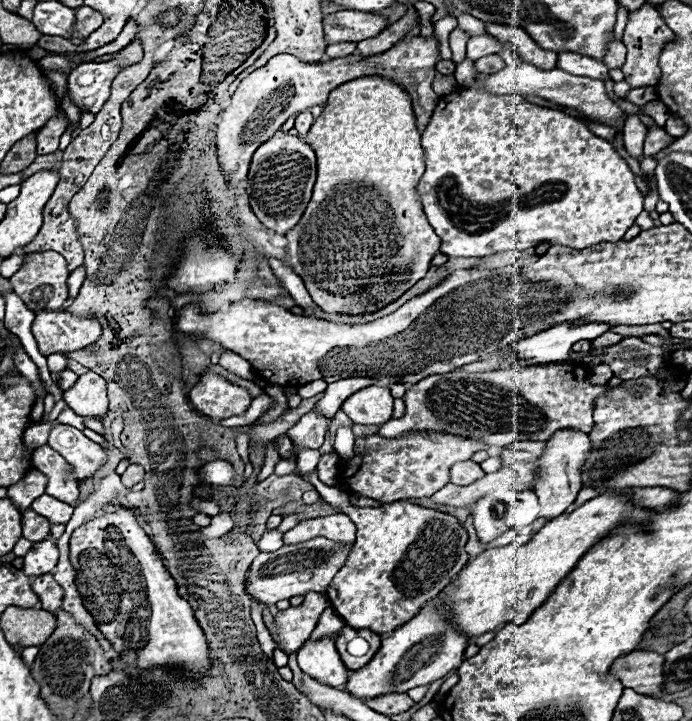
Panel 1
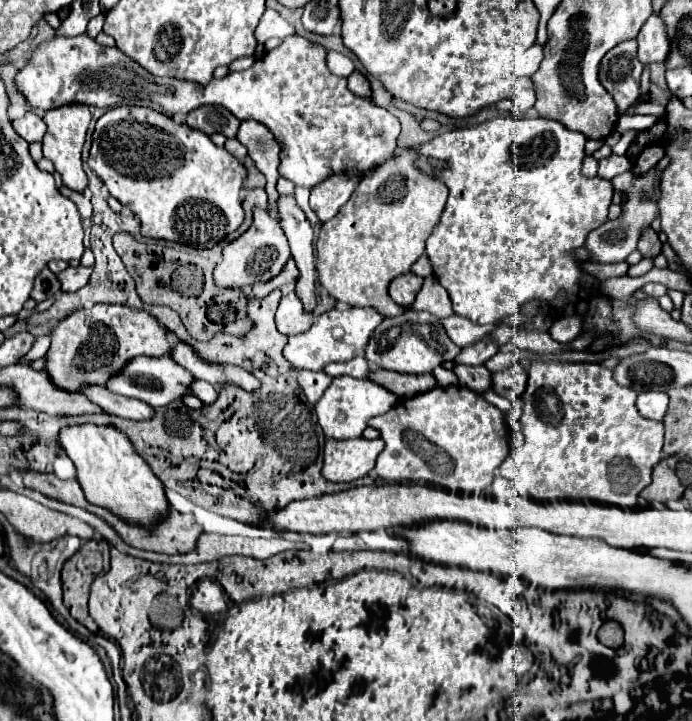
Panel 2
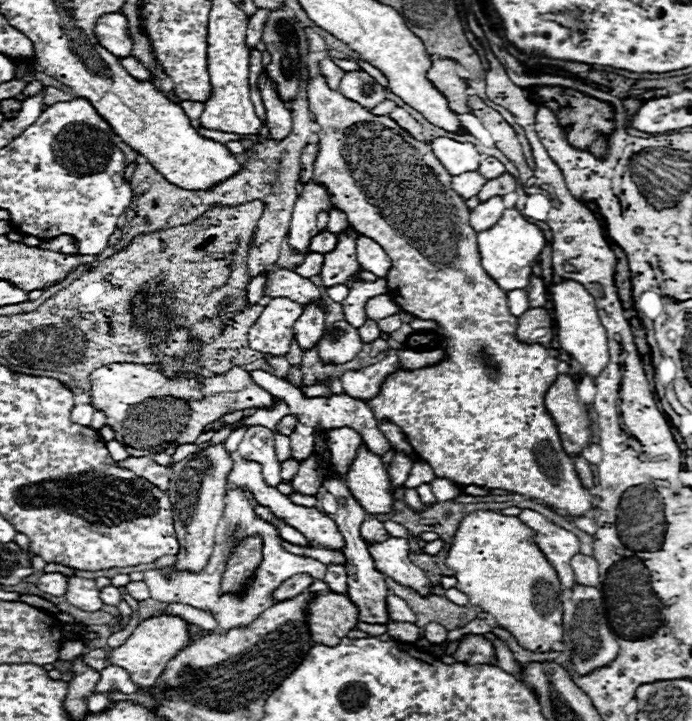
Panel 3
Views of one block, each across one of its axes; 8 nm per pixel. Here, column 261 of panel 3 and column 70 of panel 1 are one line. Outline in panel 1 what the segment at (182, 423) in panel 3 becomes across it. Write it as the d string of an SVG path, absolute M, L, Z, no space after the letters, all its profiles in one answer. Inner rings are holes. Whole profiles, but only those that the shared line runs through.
M86 372L64 392L64 400L78 416L104 416L108 410L106 382L102 376L90 376Z

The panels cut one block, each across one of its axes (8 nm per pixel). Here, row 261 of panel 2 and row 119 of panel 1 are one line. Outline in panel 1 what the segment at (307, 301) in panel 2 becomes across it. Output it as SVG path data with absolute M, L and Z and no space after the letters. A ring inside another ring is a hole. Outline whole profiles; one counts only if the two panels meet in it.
M304 110L302 114L298 114L298 116L296 116L296 126L294 126L294 128L300 132L300 136L306 136L312 124L314 124L314 118L312 118L312 114L310 114L308 110Z

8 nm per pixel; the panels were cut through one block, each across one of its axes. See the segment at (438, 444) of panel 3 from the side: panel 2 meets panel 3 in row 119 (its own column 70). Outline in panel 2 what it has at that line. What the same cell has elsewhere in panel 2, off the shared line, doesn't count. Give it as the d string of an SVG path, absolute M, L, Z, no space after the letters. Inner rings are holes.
M94 304L88 312L76 310L68 318L64 318L50 334L52 344L48 350L46 372L50 374L52 382L64 390L76 392L80 384L100 384L104 386L106 378L120 372L122 366L134 356L164 356L170 352L170 344L166 340L166 330L144 310L134 310L128 306L118 304Z

